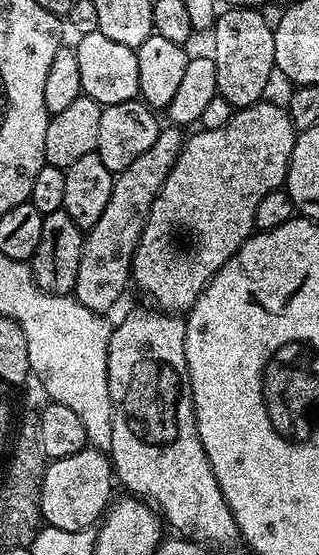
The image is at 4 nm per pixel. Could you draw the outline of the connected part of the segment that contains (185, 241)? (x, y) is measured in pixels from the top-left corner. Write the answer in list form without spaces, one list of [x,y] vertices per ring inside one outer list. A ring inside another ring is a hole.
[[[261,99],[257,101],[255,105],[248,105],[245,109],[235,110],[230,119],[230,123],[226,123],[226,127],[200,129],[196,131],[193,137],[189,136],[187,140],[185,140],[182,151],[178,155],[178,159],[174,163],[170,175],[166,175],[166,183],[162,183],[162,191],[158,191],[158,195],[150,207],[150,215],[146,219],[144,230],[140,236],[140,242],[134,251],[134,259],[132,260],[131,280],[134,282],[134,285],[137,285],[137,287],[153,301],[149,302],[151,302],[157,310],[167,311],[173,315],[180,315],[191,309],[193,303],[198,299],[198,295],[202,295],[202,291],[210,283],[212,276],[235,255],[238,251],[238,247],[242,247],[242,243],[246,243],[246,239],[252,236],[256,229],[254,211],[258,207],[258,202],[262,200],[262,195],[279,189],[285,184],[288,176],[290,155],[292,154],[292,148],[296,142],[296,134],[298,131],[292,125],[292,120],[290,119],[287,108],[285,108],[283,104],[275,105],[274,102],[268,100],[269,99]]]

